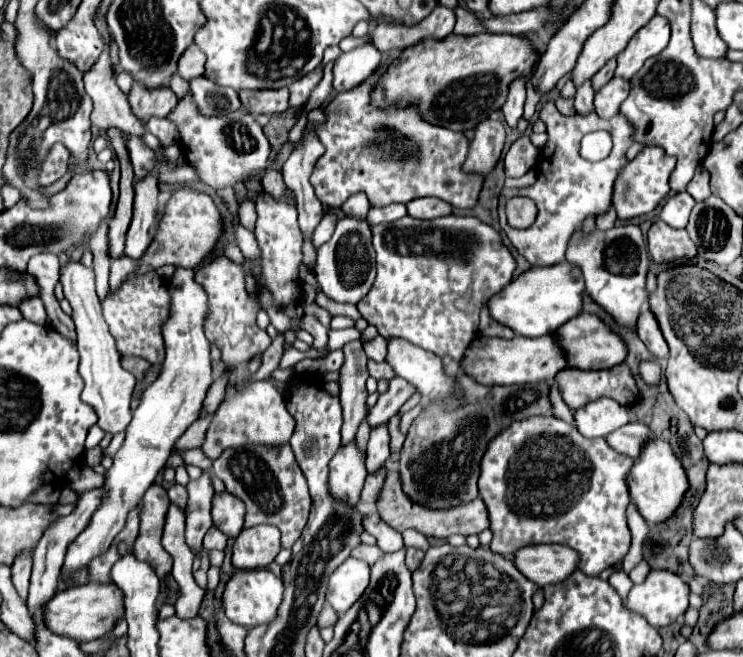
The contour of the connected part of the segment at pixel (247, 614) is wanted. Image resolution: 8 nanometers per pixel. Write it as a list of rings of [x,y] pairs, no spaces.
[[[238,570],[226,584],[222,602],[226,618],[240,626],[258,626],[266,624],[270,620],[276,620],[278,608],[282,604],[284,596],[284,584],[280,578],[276,578],[270,570]]]

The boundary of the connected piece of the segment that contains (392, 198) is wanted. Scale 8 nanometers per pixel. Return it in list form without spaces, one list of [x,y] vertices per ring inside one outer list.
[[[394,52],[386,54],[374,76],[366,78],[352,90],[336,94],[324,108],[326,122],[306,124],[304,134],[314,132],[326,148],[316,160],[310,176],[310,184],[314,186],[318,200],[332,208],[340,208],[352,194],[364,192],[372,206],[394,202],[406,204],[416,198],[434,196],[460,210],[474,208],[478,204],[484,178],[462,168],[470,148],[468,138],[462,132],[424,124],[422,116],[418,116],[418,108],[374,108],[374,104],[370,104],[374,84],[384,74],[384,66],[394,58]]]

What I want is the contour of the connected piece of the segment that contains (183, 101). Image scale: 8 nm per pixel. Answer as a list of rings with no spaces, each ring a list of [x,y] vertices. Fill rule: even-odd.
[[[192,92],[180,98],[174,112],[170,112],[168,120],[176,124],[180,132],[180,146],[190,164],[196,166],[200,180],[208,182],[212,188],[224,188],[234,184],[234,180],[240,180],[250,170],[266,168],[268,156],[270,156],[270,144],[260,128],[260,124],[254,120],[250,112],[240,108],[238,112],[228,112],[222,116],[202,116],[198,106],[194,104]]]

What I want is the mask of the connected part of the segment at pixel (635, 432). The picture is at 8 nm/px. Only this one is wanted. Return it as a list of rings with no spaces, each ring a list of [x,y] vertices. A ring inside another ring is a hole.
[[[632,422],[632,424],[626,424],[626,426],[618,428],[618,432],[612,432],[604,440],[610,444],[610,448],[614,448],[614,450],[630,456],[630,458],[638,458],[642,444],[650,436],[652,436],[652,432],[644,424]]]

